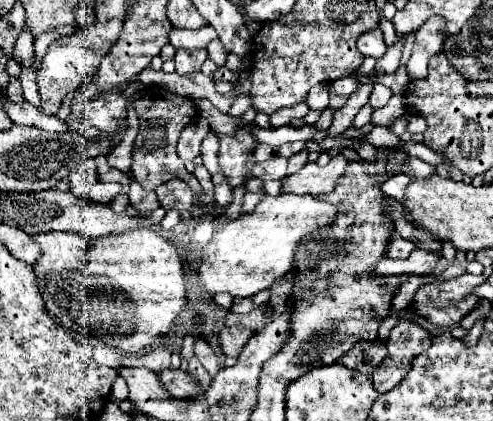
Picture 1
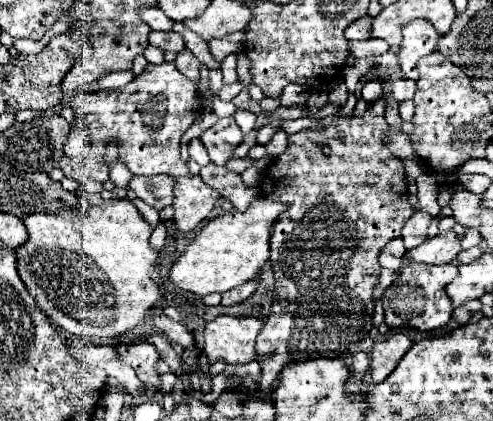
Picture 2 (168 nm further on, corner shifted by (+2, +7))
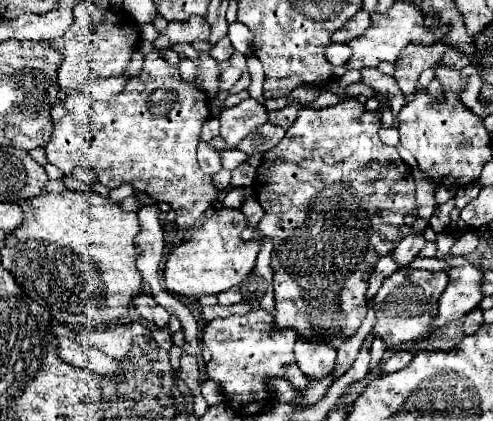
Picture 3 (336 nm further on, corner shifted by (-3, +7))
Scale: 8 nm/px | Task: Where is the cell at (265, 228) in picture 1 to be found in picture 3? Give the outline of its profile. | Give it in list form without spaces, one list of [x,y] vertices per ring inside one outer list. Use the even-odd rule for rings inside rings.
[[[221,208],[219,212],[215,212],[195,230],[191,240],[185,240],[171,250],[163,268],[165,288],[179,296],[199,298],[203,294],[219,294],[231,286],[241,284],[251,274],[257,252],[261,250],[261,242],[257,238],[249,244],[243,244],[239,240],[243,228],[245,216],[241,210]]]

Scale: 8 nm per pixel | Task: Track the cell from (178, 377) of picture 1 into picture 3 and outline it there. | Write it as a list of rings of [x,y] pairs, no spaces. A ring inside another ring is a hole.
[[[133,322],[129,324],[125,330],[123,326],[117,326],[113,330],[107,332],[87,332],[87,330],[79,330],[77,338],[83,344],[91,344],[95,348],[99,348],[101,352],[109,354],[111,358],[125,358],[127,352],[131,350],[131,338],[139,336],[139,334],[149,334],[149,328]]]

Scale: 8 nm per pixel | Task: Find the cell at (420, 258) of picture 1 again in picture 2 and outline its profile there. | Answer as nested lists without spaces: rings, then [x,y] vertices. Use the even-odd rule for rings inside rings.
[[[440,232],[434,238],[428,238],[424,244],[406,252],[406,264],[448,264],[460,252],[460,242],[456,240],[456,232]]]

